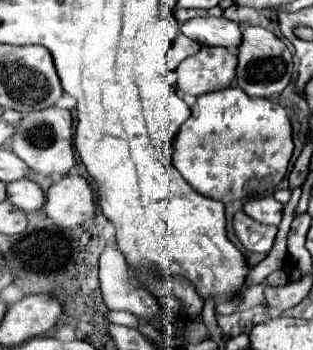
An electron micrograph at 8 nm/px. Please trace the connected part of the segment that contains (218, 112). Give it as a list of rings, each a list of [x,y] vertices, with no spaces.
[[[228,87],[196,99],[192,115],[180,125],[170,149],[174,167],[196,191],[230,203],[280,185],[294,151],[292,125],[286,109],[276,101],[250,97],[240,87]]]

